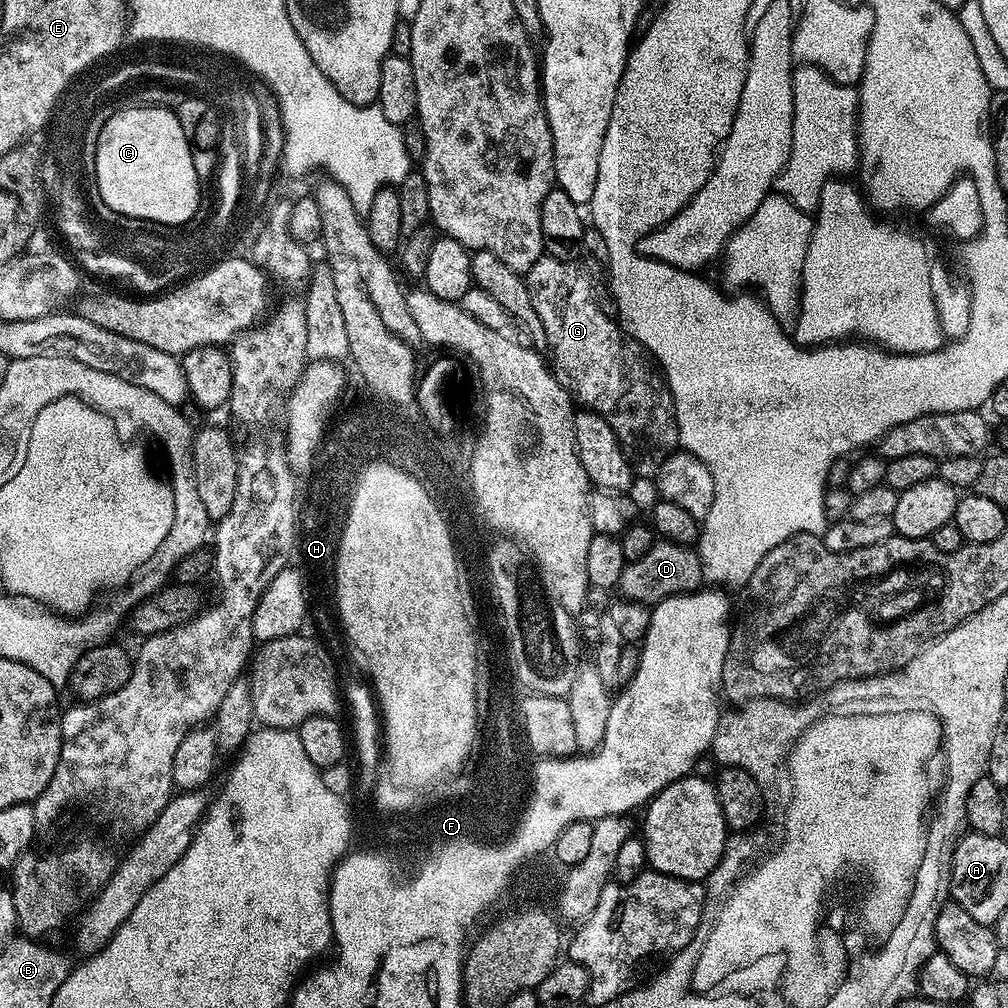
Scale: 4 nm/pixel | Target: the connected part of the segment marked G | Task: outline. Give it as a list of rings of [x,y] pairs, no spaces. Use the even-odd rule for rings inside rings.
[[[545,254],[538,262],[534,262],[534,266],[530,266],[526,279],[534,310],[538,310],[538,318],[542,318],[542,330],[546,330],[550,367],[557,382],[581,409],[597,412],[606,418],[606,422],[610,422],[610,430],[614,430],[637,477],[655,477],[662,462],[666,462],[666,458],[677,451],[680,442],[672,391],[668,389],[667,379],[656,361],[649,356],[641,341],[629,335],[613,317],[598,310],[588,273],[579,263]]]

